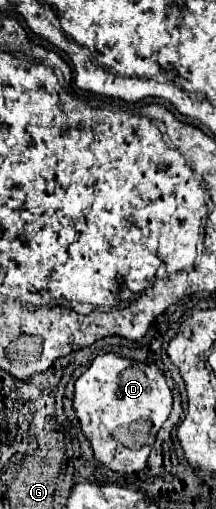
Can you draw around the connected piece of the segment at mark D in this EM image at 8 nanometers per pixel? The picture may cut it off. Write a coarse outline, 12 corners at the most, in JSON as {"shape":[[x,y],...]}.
{"shape":[[98,355],[74,409],[94,457],[142,471],[172,391],[158,367]]}

